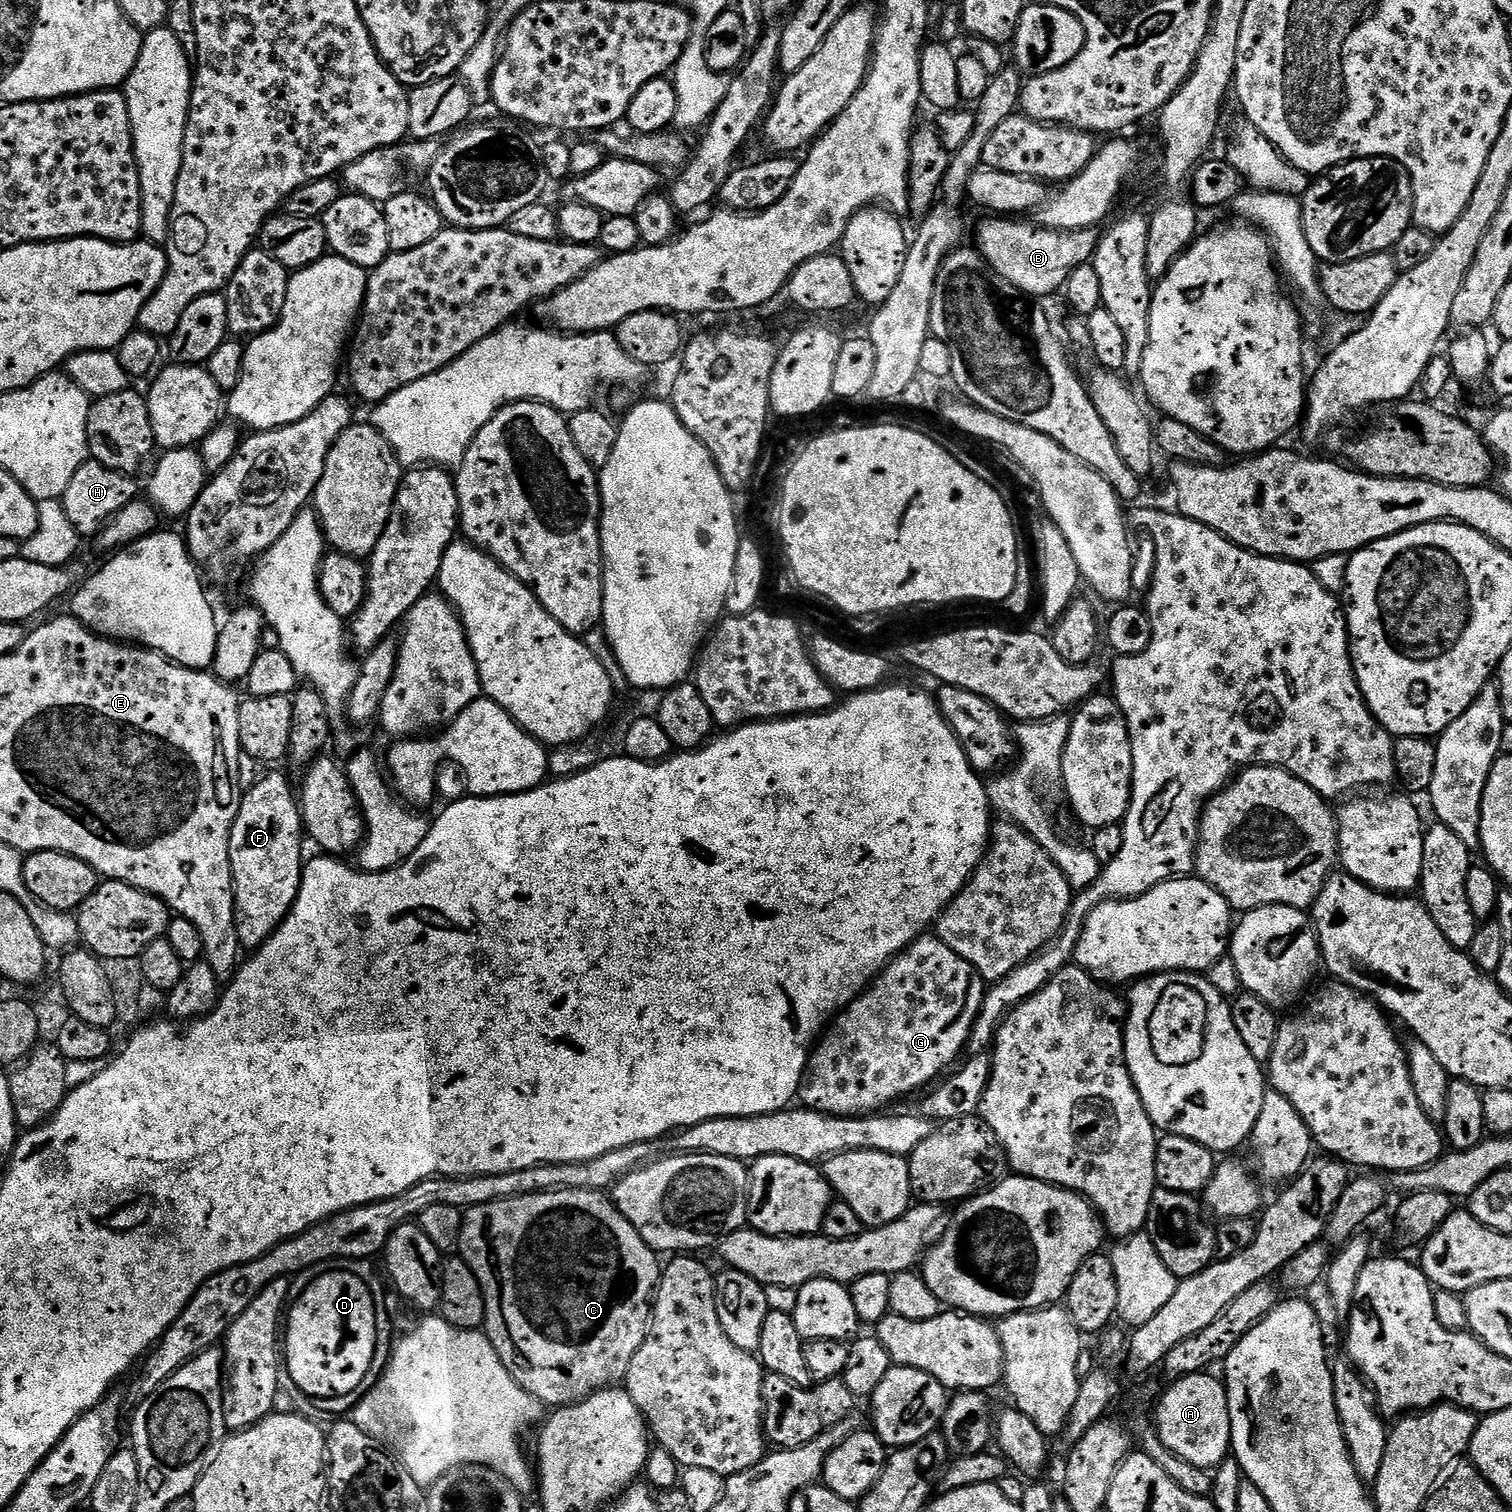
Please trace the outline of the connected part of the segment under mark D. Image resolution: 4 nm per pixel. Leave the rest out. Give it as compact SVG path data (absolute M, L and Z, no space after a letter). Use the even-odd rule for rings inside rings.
M337 1270L334 1272L325 1272L315 1277L317 1280L301 1294L291 1305L290 1311L286 1316L286 1376L296 1383L295 1391L297 1393L305 1392L308 1396L317 1396L320 1400L328 1400L331 1396L348 1396L357 1387L358 1389L363 1385L366 1374L370 1370L370 1362L374 1362L374 1346L376 1345L376 1315L374 1314L374 1302L370 1290L362 1282L362 1278L356 1276L355 1271Z

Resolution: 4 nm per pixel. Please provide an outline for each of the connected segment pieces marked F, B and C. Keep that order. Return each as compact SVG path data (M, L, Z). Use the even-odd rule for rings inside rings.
M280 770L265 771L259 777L257 783L241 795L240 809L234 818L234 826L230 830L230 870L232 871L232 893L234 894L234 902L236 903L234 906L234 918L236 919L236 929L238 930L240 946L244 950L258 950L261 948L279 930L280 925L284 923L284 919L291 913L294 902L300 894L300 878L302 875L302 860L300 864L300 836L302 840L302 837L305 835L304 820L300 816L300 802L294 788L292 792L291 782L282 773L276 771Z
M1016 218L984 219L988 220L982 221L976 232L975 247L999 276L1033 298L1048 296L1051 292L1059 293L1070 274L1074 274L1078 266L1091 261L1101 238L1096 228L1059 232L1032 222L1019 224Z
M558 1188L551 1192L535 1192L529 1196L515 1196L509 1200L495 1200L482 1206L474 1206L464 1212L462 1222L462 1234L458 1245L459 1259L465 1260L474 1270L478 1282L482 1286L482 1294L486 1298L486 1318L483 1331L488 1341L494 1346L498 1358L502 1358L502 1366L541 1405L567 1406L579 1404L587 1396L595 1392L601 1392L603 1388L619 1385L623 1381L626 1370L630 1366L630 1358L638 1354L638 1346L648 1333L650 1323L650 1305L654 1299L657 1284L660 1283L662 1264L657 1253L646 1243L626 1222L626 1218L620 1213L615 1204L603 1191L587 1192L581 1188Z

